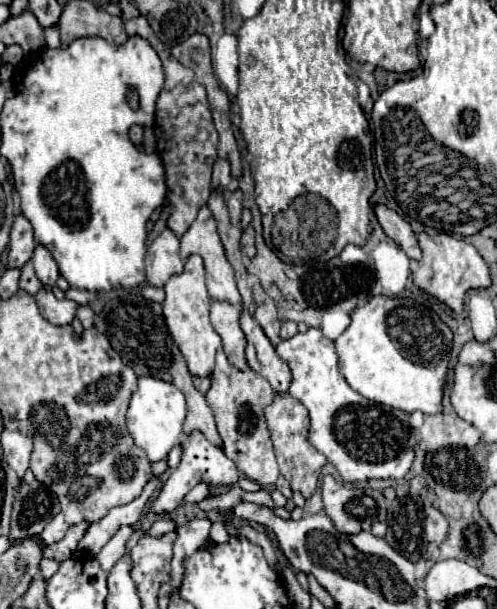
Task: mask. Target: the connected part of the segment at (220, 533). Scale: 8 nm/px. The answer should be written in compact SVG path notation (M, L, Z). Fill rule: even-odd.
M212 522L212 528L210 528L210 538L214 540L214 542L228 542L228 530L226 530L226 526L224 526L224 522Z

